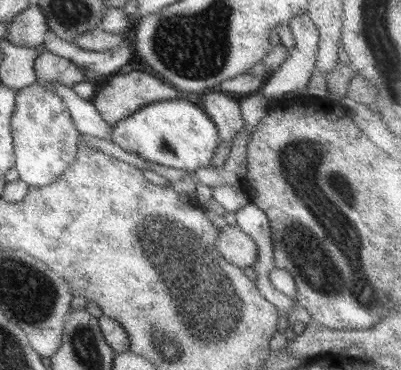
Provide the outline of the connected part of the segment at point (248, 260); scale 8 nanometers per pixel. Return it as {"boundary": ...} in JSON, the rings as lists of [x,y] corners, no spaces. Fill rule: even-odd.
{"boundary":[[[224,224],[216,242],[223,259],[242,271],[252,268],[258,260],[256,242],[238,227]]]}

